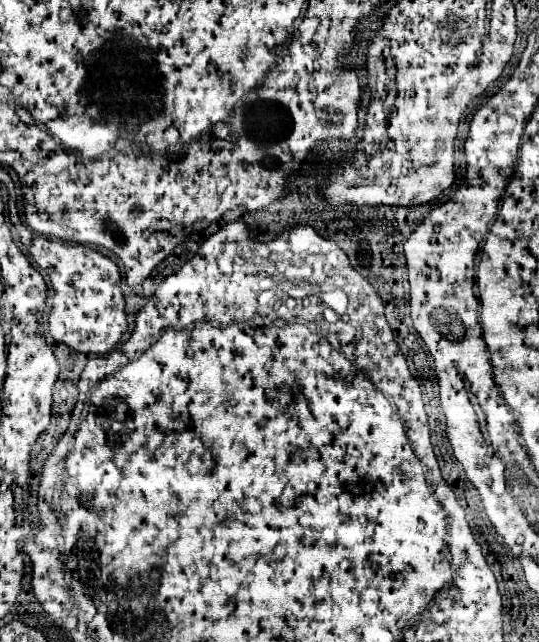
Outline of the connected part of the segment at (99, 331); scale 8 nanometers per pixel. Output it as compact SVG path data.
M15 210L11 212L11 222L17 226L21 242L35 258L37 266L47 274L53 290L53 308L49 312L51 336L79 352L109 352L127 328L121 276L115 262L87 246L63 246L47 236L31 236L31 230L19 220Z

